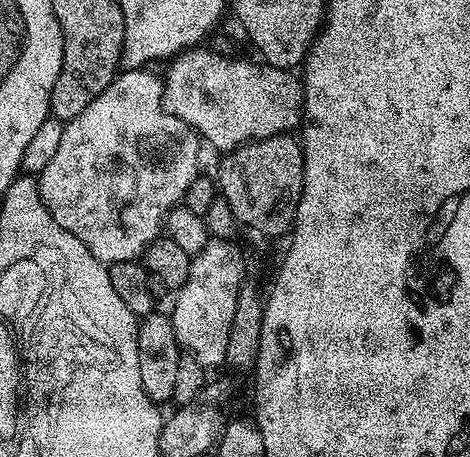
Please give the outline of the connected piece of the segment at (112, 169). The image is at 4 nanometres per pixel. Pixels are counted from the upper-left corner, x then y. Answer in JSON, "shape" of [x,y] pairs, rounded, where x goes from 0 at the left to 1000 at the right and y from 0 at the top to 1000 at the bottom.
{"shape":[[[300,147],[277,158],[251,155],[238,179],[228,188],[228,197],[219,197],[219,206],[211,206],[211,214],[202,214],[202,223],[194,223],[194,232],[185,232],[185,241],[177,241],[177,249],[168,249],[160,260],[136,274],[126,328],[117,330],[117,341],[109,346],[109,354],[100,357],[98,368],[85,376],[79,394],[79,414],[87,418],[91,442],[100,451],[100,460],[109,460],[117,486],[126,486],[126,495],[134,495],[134,503],[160,512],[160,521],[168,521],[181,532],[185,547],[194,547],[194,556],[228,582],[245,573],[291,569],[306,554],[309,543],[328,523],[345,514],[351,497],[351,475],[357,473],[362,460],[379,453],[391,440],[398,411],[406,407],[406,398],[415,398],[415,389],[423,383],[426,368],[419,365],[428,359],[430,309],[419,291],[398,276],[398,267],[372,258],[372,249],[364,249],[351,239],[347,232],[351,188],[345,168],[336,160],[332,166],[330,160],[317,155],[326,153],[311,153]]]}

